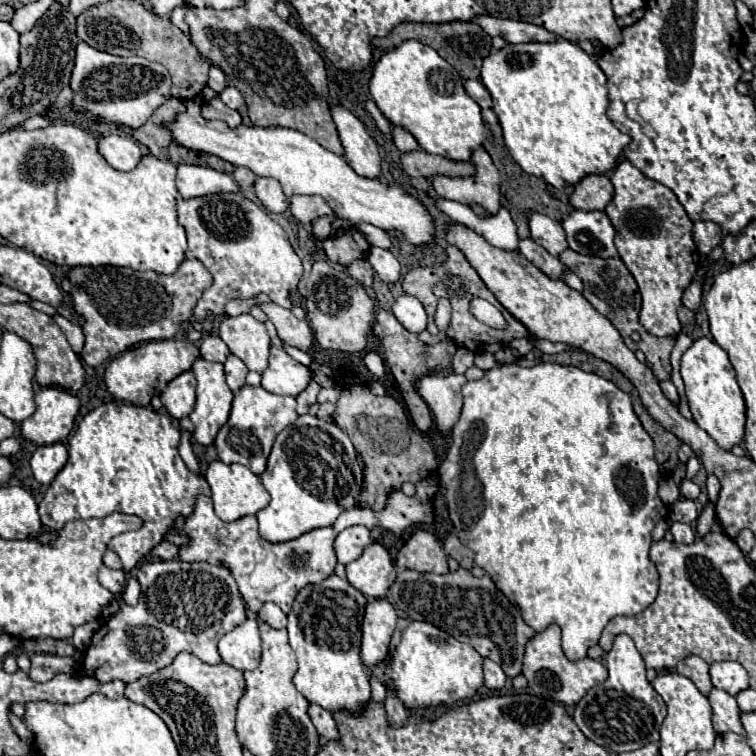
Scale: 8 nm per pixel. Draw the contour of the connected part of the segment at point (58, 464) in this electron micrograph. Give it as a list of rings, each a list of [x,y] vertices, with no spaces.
[[[62,444],[38,446],[36,452],[30,458],[32,474],[40,484],[48,486],[54,480],[54,476],[62,470],[66,460],[68,460],[68,452],[66,452],[66,448]]]

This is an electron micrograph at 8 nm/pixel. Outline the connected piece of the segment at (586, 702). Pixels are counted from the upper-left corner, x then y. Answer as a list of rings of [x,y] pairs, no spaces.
[[[618,634],[614,638],[614,648],[606,654],[606,668],[610,672],[608,678],[602,684],[590,688],[586,696],[574,706],[572,718],[582,734],[598,746],[618,754],[638,750],[640,746],[658,740],[658,730],[664,720],[662,710],[666,706],[648,682],[644,660],[628,634]]]

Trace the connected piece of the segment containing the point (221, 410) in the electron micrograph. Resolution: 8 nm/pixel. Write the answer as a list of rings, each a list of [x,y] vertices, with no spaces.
[[[198,358],[192,364],[192,370],[198,380],[196,404],[190,414],[190,420],[196,426],[194,440],[198,444],[210,446],[230,416],[232,392],[224,380],[222,364]]]

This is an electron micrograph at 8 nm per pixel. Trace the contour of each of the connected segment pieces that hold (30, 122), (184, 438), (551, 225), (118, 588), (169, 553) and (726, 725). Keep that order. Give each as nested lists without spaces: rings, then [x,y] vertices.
[[[32,116],[32,118],[28,118],[24,124],[14,126],[14,128],[32,130],[32,128],[44,128],[44,126],[50,126],[50,124],[52,124],[52,118],[50,118],[50,116]]]
[[[181,430],[181,433],[179,454],[191,472],[200,474],[199,464],[192,449],[191,434],[185,430]]]
[[[532,214],[530,218],[530,236],[544,246],[552,256],[558,256],[562,250],[568,248],[566,232],[558,220],[552,220],[544,214]]]
[[[100,566],[98,570],[98,580],[104,588],[108,588],[112,594],[122,592],[124,590],[124,582],[126,582],[126,574],[122,570],[112,570],[106,566]]]
[[[162,540],[160,544],[156,544],[152,550],[150,550],[150,556],[154,558],[160,558],[160,560],[172,560],[174,556],[178,554],[178,548],[166,540]]]
[[[712,688],[708,694],[708,700],[712,704],[712,722],[714,730],[719,733],[736,732],[744,734],[744,726],[740,722],[740,708],[736,704],[736,698],[730,696],[724,690]]]

